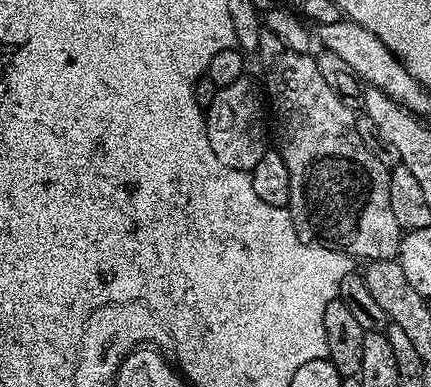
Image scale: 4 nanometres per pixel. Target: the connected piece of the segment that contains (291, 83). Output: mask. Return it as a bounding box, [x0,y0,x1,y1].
[255,28,403,262]

